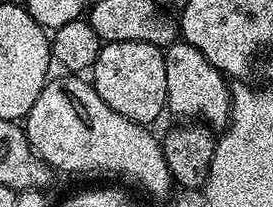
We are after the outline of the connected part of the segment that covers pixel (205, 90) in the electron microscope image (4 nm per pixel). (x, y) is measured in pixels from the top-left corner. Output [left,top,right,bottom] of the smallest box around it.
[164,40,230,128]

